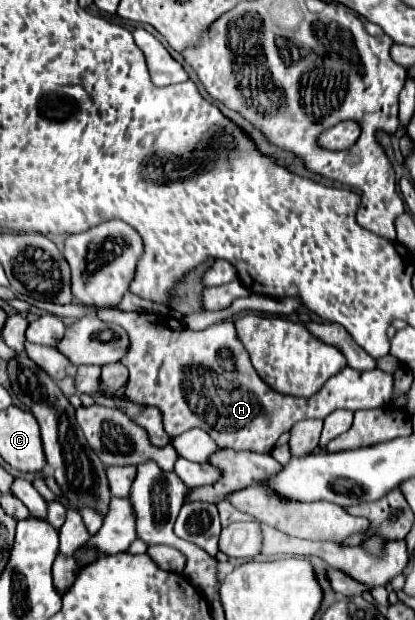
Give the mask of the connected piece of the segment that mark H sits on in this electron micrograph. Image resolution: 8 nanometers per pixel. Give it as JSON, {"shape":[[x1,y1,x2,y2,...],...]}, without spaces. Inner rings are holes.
{"shape":[[98,310,98,318,104,322,120,324,130,334,130,352,126,354,126,358,122,358,122,364,126,364,130,370,128,388,124,392,126,398,142,406,158,406,162,410,164,428,170,438,176,438,190,428,202,428,220,448,232,448,220,450,210,456,210,462,222,468,222,480,218,480,218,484,192,490,186,502,206,500,216,504,226,496,226,492,234,492,238,488,246,488,276,476,282,470,282,464,270,454,254,452,270,452,278,436,282,432,288,432,300,420,326,418,332,412,324,420,324,430,320,438,320,448,324,450,332,438,352,426,352,416,356,410,380,408,392,402,394,376,380,368,364,372,350,366,342,368,342,372,334,374,310,398,280,394,258,376,246,348,236,336,232,322,218,322,206,330,192,332,188,328,182,328,180,320,176,320,174,316,158,316,148,312]]}

